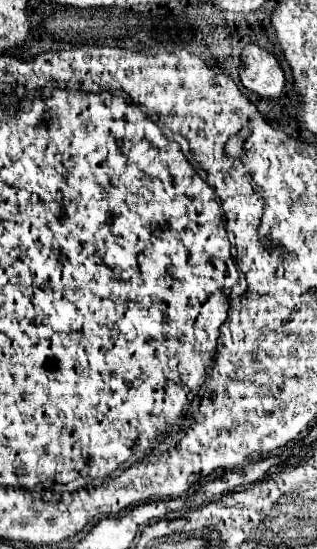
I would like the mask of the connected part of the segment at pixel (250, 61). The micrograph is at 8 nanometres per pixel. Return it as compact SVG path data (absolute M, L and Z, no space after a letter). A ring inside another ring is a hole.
M248 45L242 51L242 65L240 81L248 91L262 99L278 99L282 95L286 79L272 53L258 45Z

